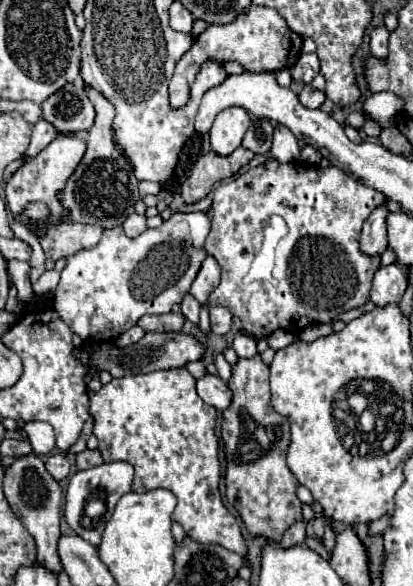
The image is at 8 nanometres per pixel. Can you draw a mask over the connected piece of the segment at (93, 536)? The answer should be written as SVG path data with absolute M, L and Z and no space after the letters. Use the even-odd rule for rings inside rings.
M108 462L100 464L88 470L80 470L70 478L68 490L66 490L66 506L64 506L64 518L70 524L70 528L90 544L98 546L102 540L102 532L106 522L110 520L116 502L130 492L132 488L132 478L134 478L134 466L128 462ZM90 504L100 504L102 514L100 516L88 516L88 506Z

